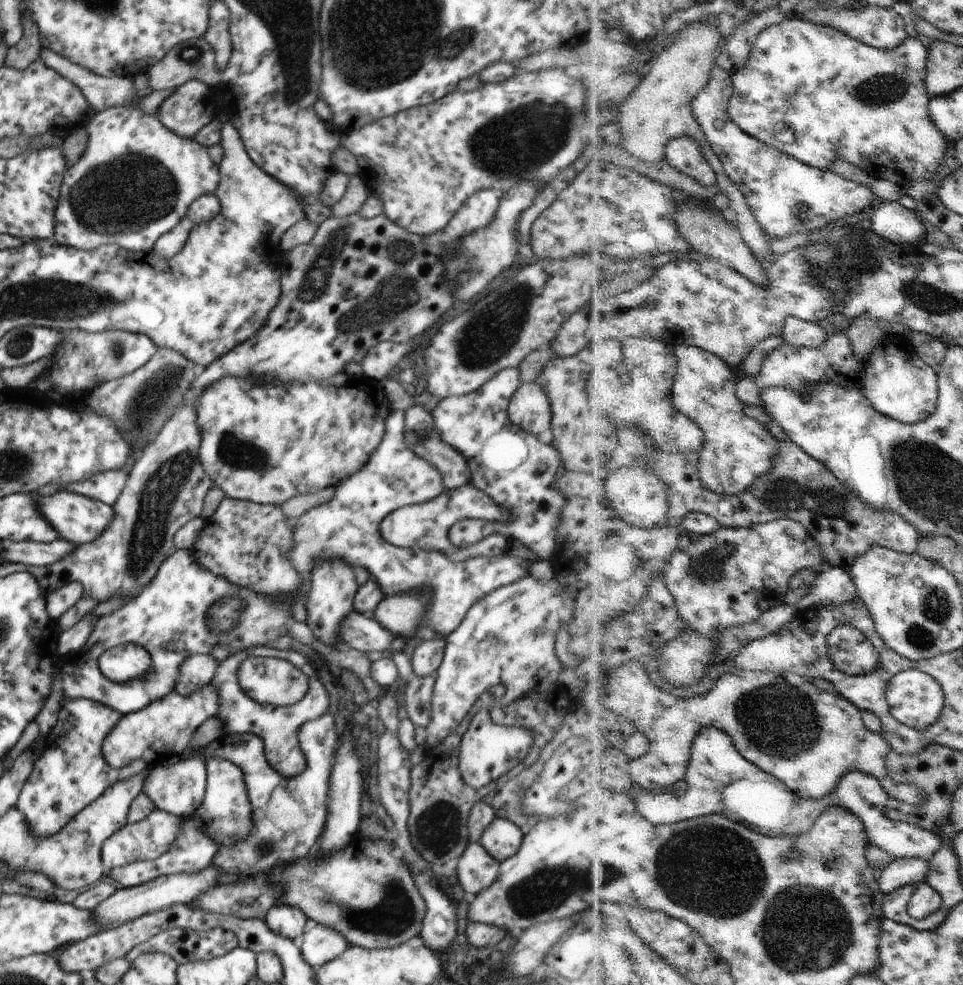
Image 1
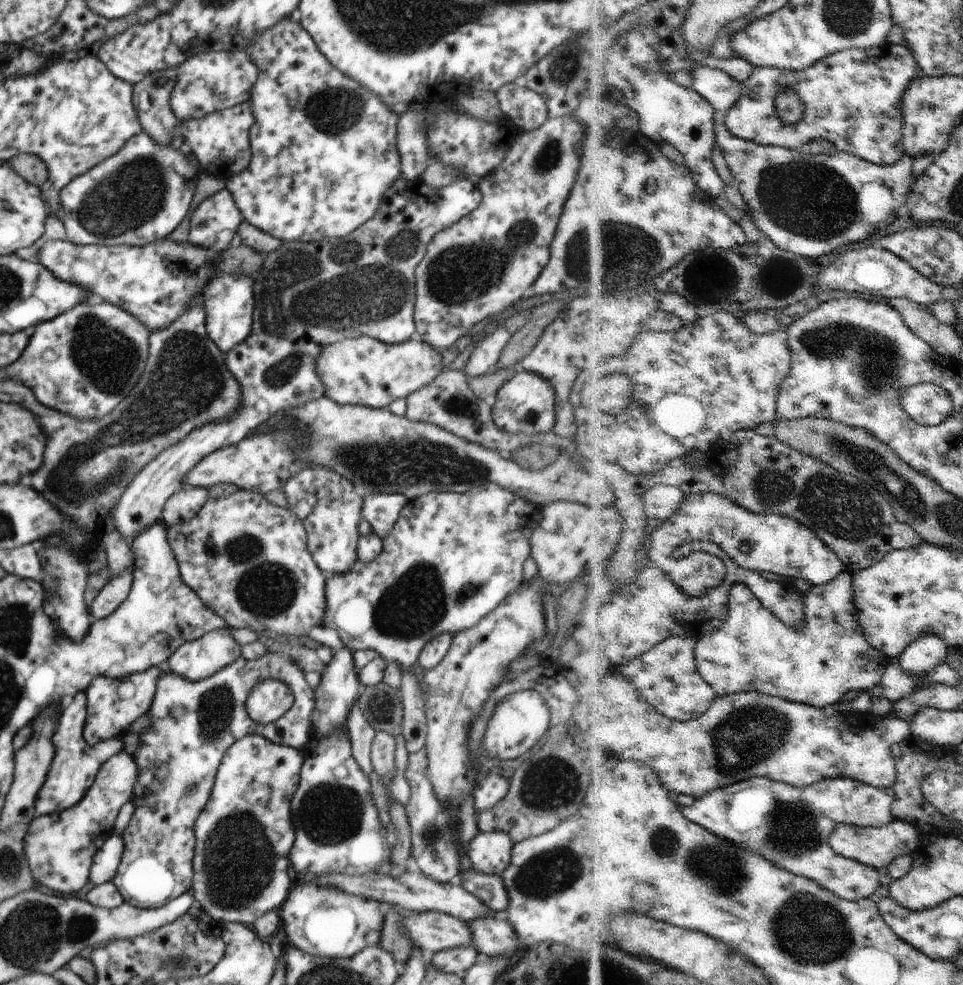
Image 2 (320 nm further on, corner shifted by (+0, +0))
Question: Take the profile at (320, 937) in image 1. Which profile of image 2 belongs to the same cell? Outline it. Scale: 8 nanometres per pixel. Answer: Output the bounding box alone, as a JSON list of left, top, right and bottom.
[280,876,383,959]

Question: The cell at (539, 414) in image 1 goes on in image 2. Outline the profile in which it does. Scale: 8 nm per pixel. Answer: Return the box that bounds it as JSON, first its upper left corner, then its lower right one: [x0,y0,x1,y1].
[490,369,555,433]

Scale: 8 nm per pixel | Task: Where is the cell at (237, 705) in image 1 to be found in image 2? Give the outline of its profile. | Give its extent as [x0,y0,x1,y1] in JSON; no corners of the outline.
[110,652,314,909]

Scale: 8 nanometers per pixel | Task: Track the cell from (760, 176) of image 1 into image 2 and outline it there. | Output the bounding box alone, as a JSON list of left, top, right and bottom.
[693,66,914,257]

